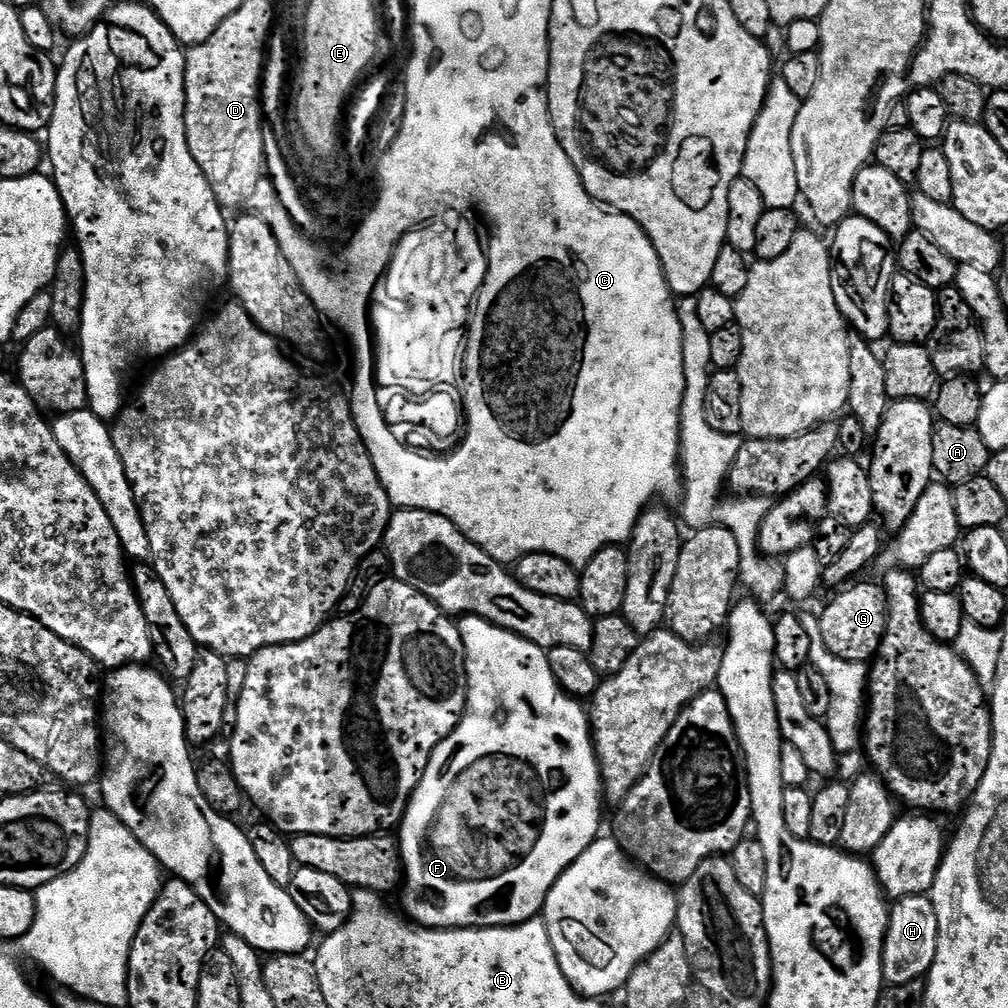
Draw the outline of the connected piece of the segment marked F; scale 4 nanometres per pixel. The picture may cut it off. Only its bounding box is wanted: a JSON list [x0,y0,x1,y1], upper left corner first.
[398,616,601,928]

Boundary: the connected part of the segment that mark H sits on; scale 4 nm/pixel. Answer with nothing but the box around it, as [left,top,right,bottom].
[884,896,938,986]

